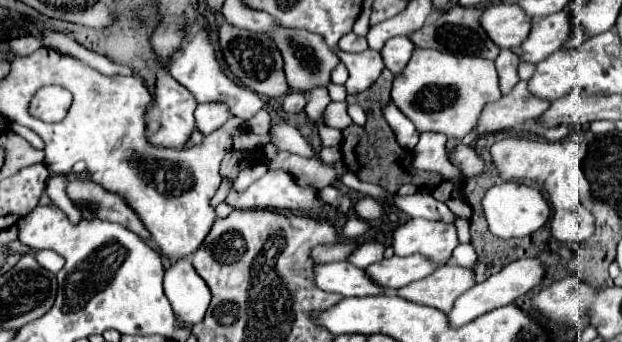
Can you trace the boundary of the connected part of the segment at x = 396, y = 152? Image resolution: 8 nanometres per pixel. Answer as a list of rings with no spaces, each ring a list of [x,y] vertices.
[[[384,70],[380,74],[380,78],[368,90],[364,90],[356,96],[348,96],[348,104],[358,104],[364,108],[368,122],[366,122],[366,126],[352,126],[352,128],[344,130],[344,144],[342,144],[344,164],[362,182],[378,184],[378,186],[386,188],[388,192],[396,192],[406,182],[414,182],[416,186],[426,186],[430,182],[434,182],[434,184],[442,182],[442,176],[438,176],[434,172],[420,172],[412,166],[412,154],[408,150],[400,148],[400,144],[394,138],[394,132],[390,130],[388,122],[384,120],[382,110],[390,98],[388,94],[392,88],[392,78],[394,78],[394,74],[390,74],[390,70]]]

